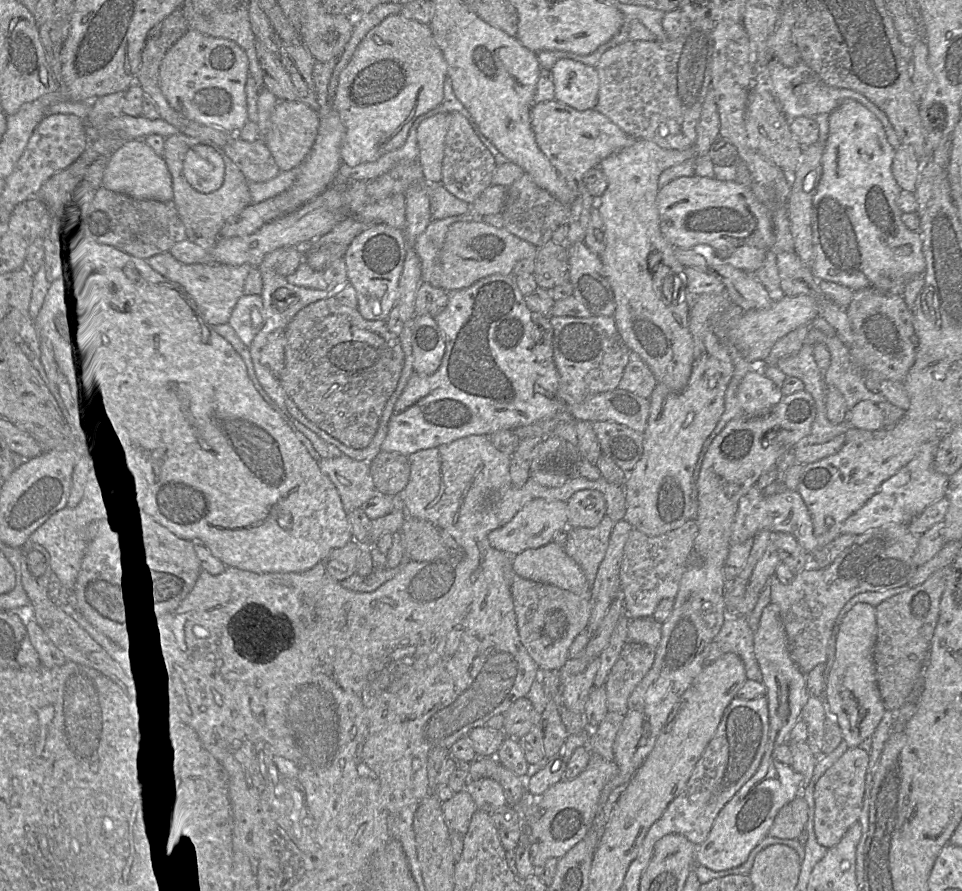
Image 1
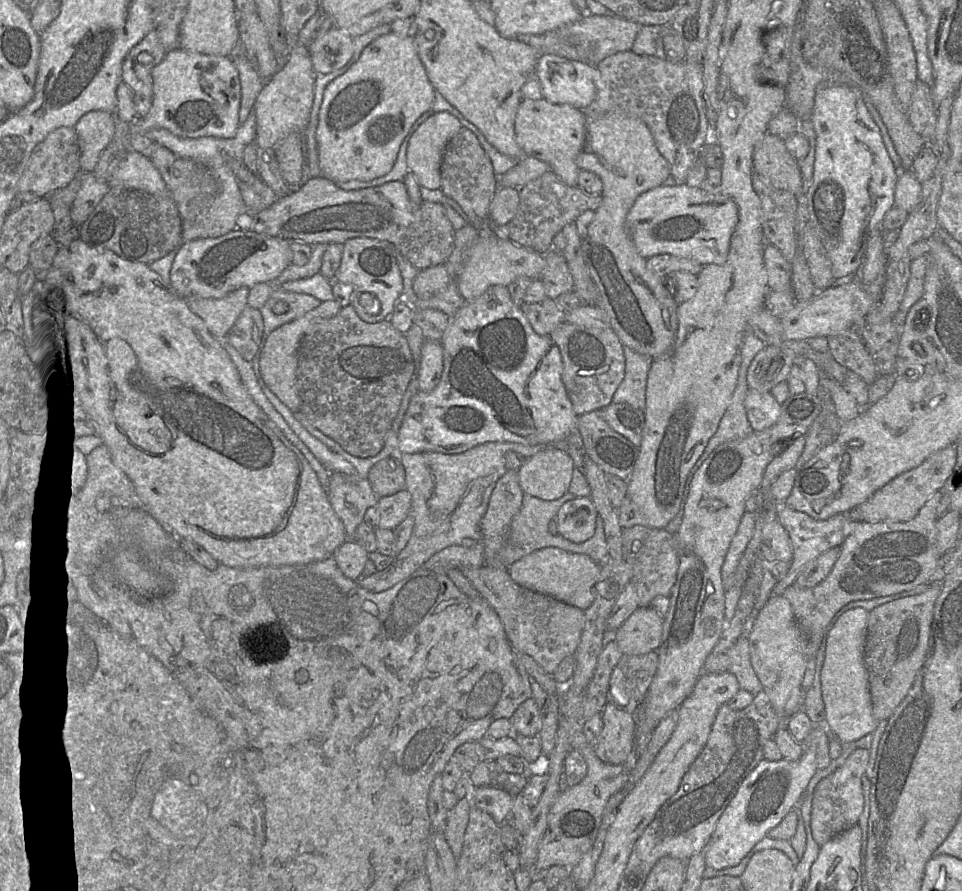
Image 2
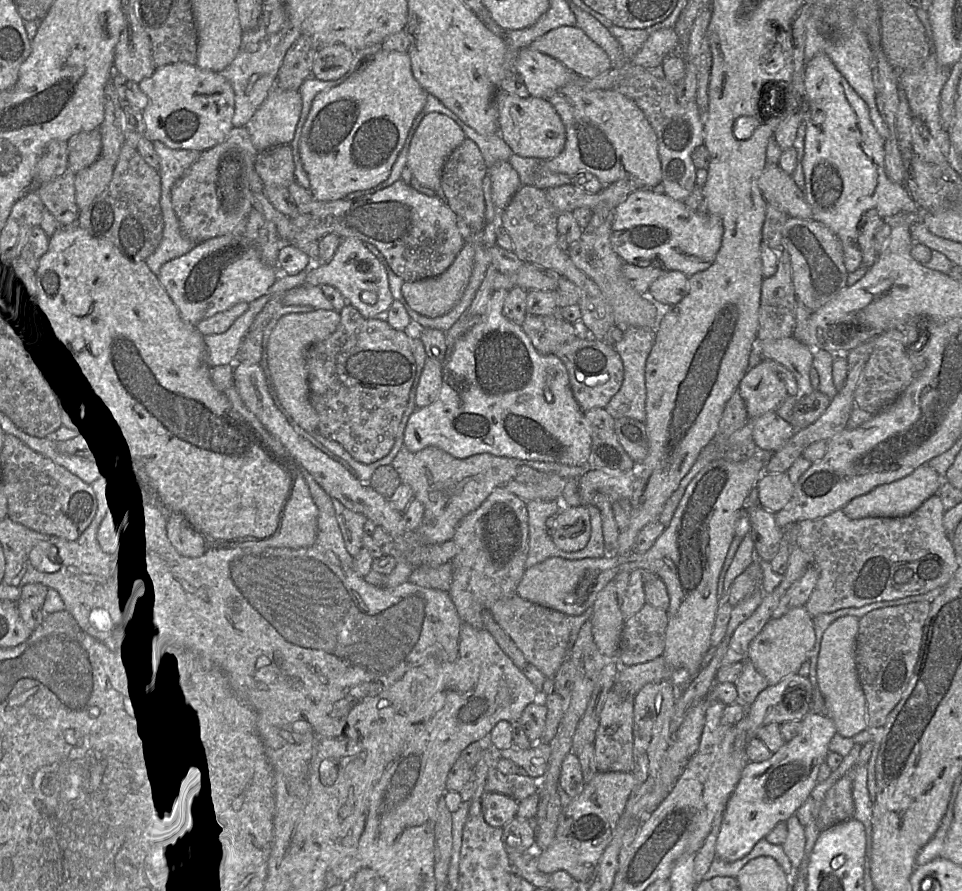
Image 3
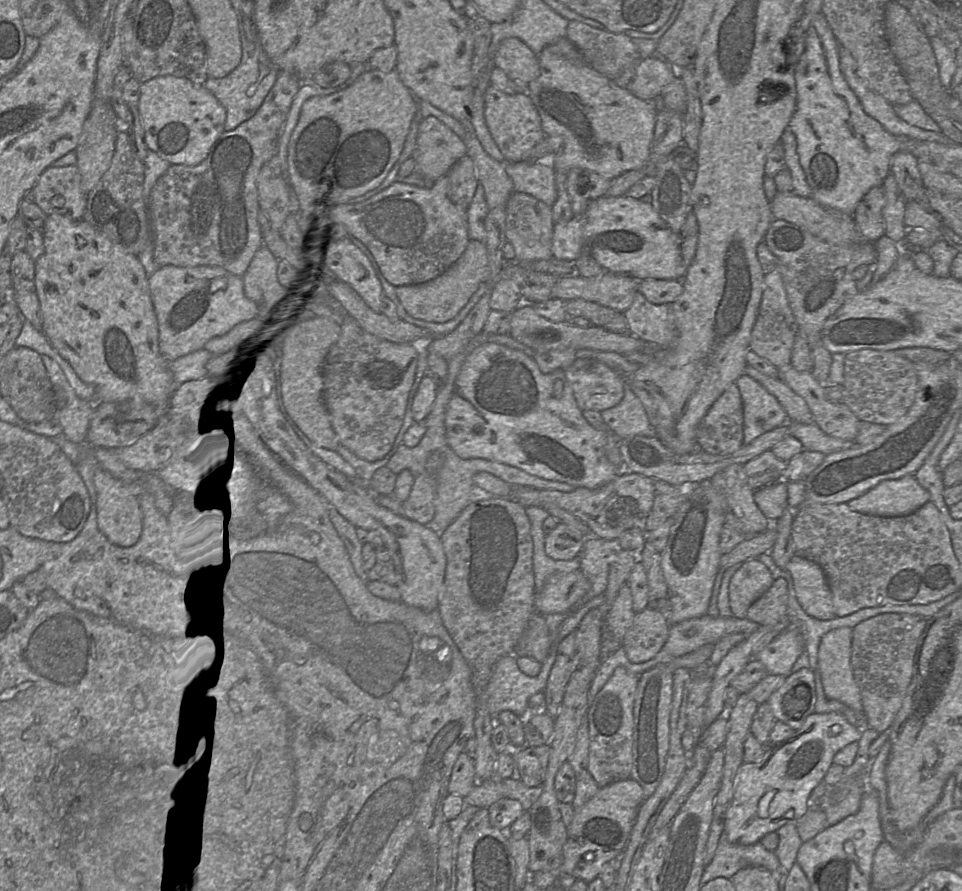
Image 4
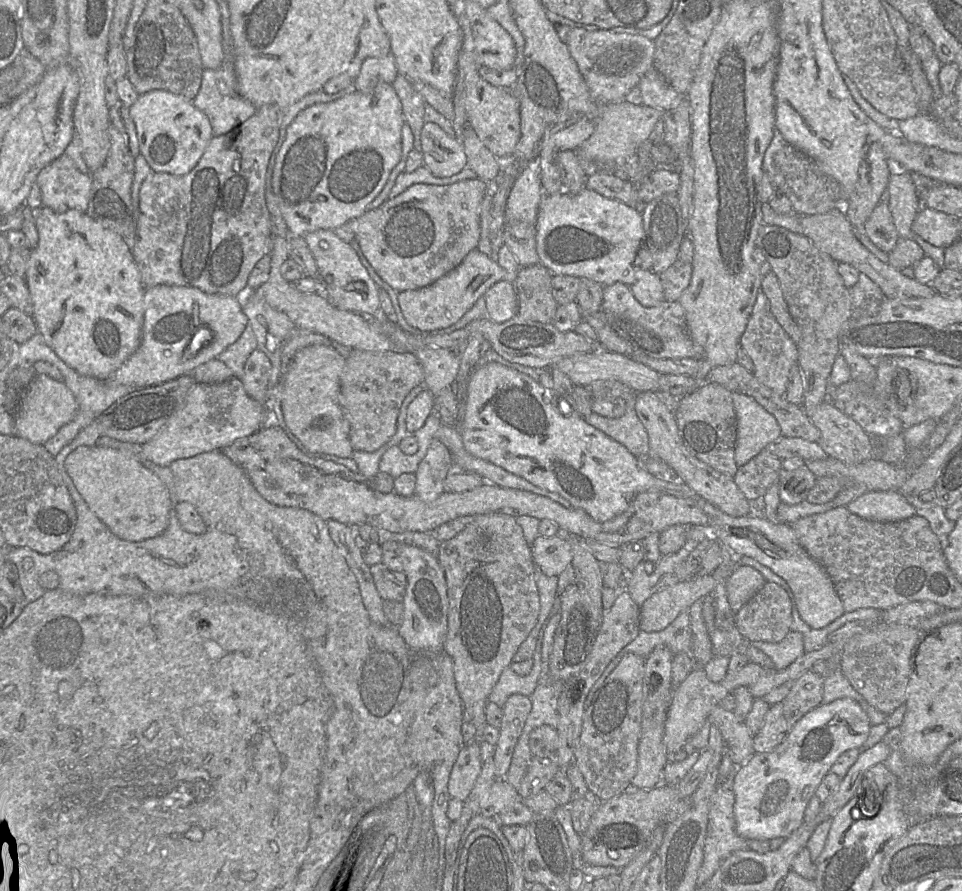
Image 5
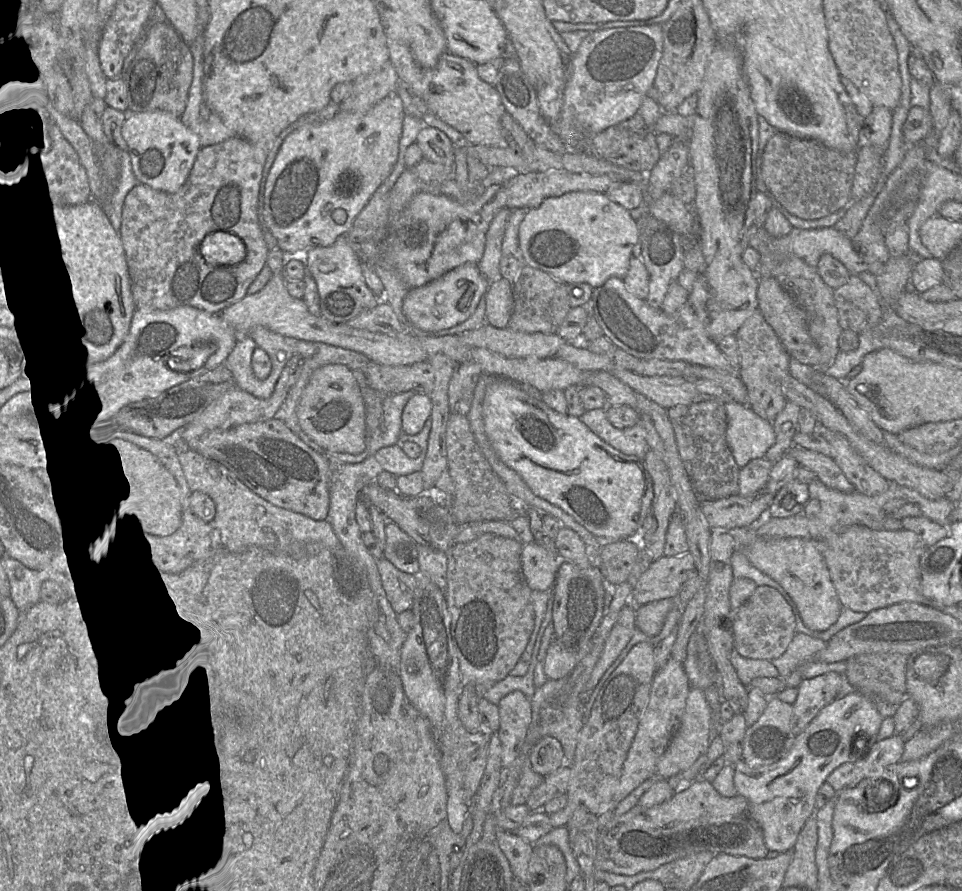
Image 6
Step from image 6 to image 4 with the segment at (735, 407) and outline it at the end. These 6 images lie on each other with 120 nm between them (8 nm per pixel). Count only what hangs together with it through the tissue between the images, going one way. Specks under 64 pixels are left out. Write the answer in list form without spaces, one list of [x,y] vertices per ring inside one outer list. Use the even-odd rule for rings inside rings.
[[[743,373],[734,383],[742,400],[743,444],[786,423],[786,411],[759,382]]]

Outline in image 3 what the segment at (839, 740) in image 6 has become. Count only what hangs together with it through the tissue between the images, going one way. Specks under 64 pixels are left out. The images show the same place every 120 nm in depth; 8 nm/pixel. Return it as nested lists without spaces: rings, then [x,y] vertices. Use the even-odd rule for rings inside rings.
[[[810,711],[802,720],[800,733],[765,761],[748,762],[741,778],[731,794],[723,813],[720,831],[716,841],[716,856],[733,862],[747,855],[753,847],[781,821],[786,821],[806,801],[818,783],[817,776],[822,763],[826,762],[829,743],[837,733],[834,721],[825,714]]]

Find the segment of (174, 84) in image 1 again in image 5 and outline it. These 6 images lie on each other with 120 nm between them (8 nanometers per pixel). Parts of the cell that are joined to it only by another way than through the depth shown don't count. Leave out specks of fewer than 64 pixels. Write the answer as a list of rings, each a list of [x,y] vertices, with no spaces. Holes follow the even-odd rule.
[[[166,90],[138,95],[129,114],[136,127],[140,154],[153,172],[175,176],[187,174],[196,166],[214,136],[209,118],[194,106],[193,101]]]

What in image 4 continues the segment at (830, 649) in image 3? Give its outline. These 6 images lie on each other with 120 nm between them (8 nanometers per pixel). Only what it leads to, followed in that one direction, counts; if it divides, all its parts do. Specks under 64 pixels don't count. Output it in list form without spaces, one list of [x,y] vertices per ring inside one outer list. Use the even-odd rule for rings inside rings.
[[[853,628],[827,632],[818,650],[818,670],[826,695],[849,708],[863,712],[863,702],[851,665]]]

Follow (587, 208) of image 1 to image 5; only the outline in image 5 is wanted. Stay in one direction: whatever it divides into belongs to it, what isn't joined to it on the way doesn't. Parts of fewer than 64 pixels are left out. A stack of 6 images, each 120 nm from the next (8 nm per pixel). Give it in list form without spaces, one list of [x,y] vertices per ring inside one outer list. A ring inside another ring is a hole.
[[[481,77],[465,88],[466,120],[481,142],[496,157],[513,157],[514,149],[521,136],[520,104],[510,88],[493,86]]]

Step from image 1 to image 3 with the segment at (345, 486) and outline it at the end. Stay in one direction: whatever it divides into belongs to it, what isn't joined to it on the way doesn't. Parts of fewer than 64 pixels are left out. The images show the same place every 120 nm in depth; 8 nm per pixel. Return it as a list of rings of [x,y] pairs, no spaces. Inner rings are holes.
[[[332,500],[335,515],[348,553],[355,558],[363,548],[364,524],[367,518],[347,509],[338,500]]]

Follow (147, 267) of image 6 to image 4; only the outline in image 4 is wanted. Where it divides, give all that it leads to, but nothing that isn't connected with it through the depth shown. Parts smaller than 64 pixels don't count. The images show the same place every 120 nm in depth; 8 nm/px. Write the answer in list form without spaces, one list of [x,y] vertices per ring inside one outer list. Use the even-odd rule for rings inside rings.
[[[283,70],[278,71],[274,85],[265,97],[259,109],[250,119],[241,123],[233,130],[224,131],[210,149],[207,157],[198,165],[187,166],[183,164],[171,164],[167,171],[157,180],[151,190],[147,204],[152,231],[153,259],[159,267],[166,265],[174,265],[179,267],[219,266],[234,275],[240,277],[244,276],[256,251],[262,245],[264,245],[263,237],[258,223],[258,213],[261,208],[259,205],[257,178],[262,166],[278,152],[279,139],[283,132],[286,115],[291,106],[293,98],[300,88],[301,83],[302,80],[300,80],[300,78],[295,73]]]

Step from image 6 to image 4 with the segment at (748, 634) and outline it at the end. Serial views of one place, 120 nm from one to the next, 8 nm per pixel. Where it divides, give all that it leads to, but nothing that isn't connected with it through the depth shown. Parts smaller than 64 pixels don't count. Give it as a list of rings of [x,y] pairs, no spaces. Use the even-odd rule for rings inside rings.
[[[780,578],[774,580],[769,589],[749,607],[746,619],[760,626],[774,625],[785,619],[787,609],[787,583]]]

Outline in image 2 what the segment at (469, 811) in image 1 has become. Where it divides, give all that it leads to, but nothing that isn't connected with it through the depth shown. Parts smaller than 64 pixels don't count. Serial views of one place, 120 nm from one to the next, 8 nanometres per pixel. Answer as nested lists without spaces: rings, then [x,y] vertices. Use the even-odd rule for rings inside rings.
[[[470,796],[458,799],[457,804],[447,812],[445,837],[456,858],[460,857],[465,830],[469,820]]]

